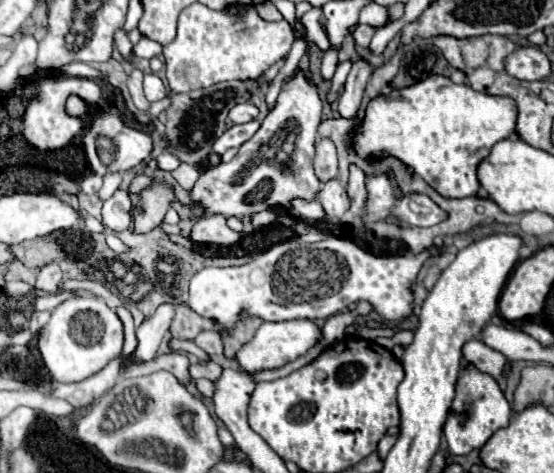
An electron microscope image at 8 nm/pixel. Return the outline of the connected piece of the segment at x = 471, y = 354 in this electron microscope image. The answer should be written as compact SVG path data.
M470 340L466 342L466 346L462 346L462 356L468 362L474 362L474 366L480 372L490 374L492 378L496 378L496 382L500 384L500 388L505 392L507 388L507 380L502 378L502 368L506 364L506 358L502 358L502 354L498 354L496 350L490 350L484 342L480 340Z

